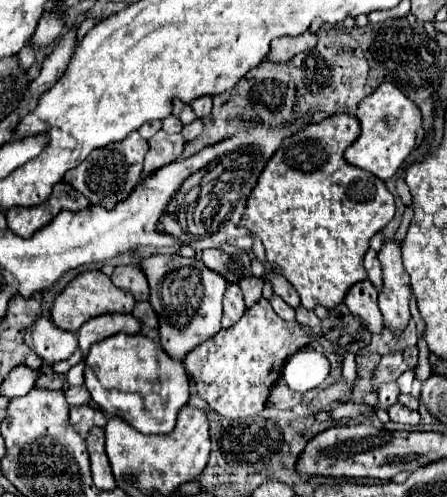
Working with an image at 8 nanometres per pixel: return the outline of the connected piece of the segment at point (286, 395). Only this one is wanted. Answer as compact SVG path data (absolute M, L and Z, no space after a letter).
M276 383L270 391L268 403L276 409L292 409L302 401L302 393L288 389L284 383Z

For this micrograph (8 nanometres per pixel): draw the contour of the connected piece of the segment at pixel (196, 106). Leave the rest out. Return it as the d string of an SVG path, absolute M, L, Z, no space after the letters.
M200 97L200 99L196 99L190 105L192 105L192 109L194 109L194 113L198 117L206 117L212 111L212 97Z

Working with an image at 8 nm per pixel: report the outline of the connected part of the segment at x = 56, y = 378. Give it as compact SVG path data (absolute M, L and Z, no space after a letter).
M42 375L40 381L36 383L36 387L42 387L42 389L62 389L64 383L66 383L64 375Z

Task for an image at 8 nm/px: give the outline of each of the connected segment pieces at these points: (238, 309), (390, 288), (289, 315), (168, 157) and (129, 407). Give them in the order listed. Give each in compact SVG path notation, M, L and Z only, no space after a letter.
M232 283L226 287L224 293L224 319L222 319L222 327L232 327L246 311L244 299L242 299L242 291L238 287L238 283Z
M394 241L384 243L378 257L384 273L384 287L378 295L384 327L394 331L394 335L402 335L410 321L410 277L400 259L400 245Z
M272 295L270 305L272 305L272 309L274 309L274 311L284 319L284 321L294 321L294 309L292 309L286 301L280 301L280 297Z
M158 131L152 139L148 139L148 145L150 145L150 149L146 153L144 171L142 171L144 179L148 179L152 173L162 169L164 165L176 161L184 151L186 139L180 133L168 135L164 131Z
M116 333L96 343L84 363L86 387L106 413L124 419L146 435L166 435L174 429L178 411L188 403L190 381L182 361L168 357L152 339L142 333Z

